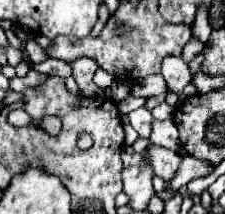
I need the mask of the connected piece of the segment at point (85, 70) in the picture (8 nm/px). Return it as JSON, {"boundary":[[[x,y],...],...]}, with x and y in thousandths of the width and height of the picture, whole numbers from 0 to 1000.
{"boundary":[[[364,266],[364,276],[320,285],[320,332],[329,332],[320,360],[338,369],[364,444],[418,453],[418,444],[453,435],[453,416],[436,397],[418,397],[418,379],[409,379],[427,322],[436,322],[436,294],[418,276],[400,276],[400,266]]]}

